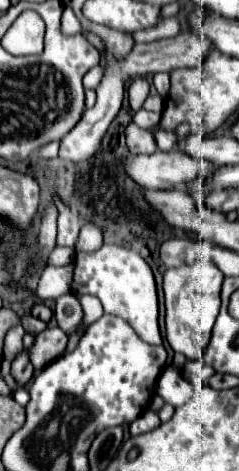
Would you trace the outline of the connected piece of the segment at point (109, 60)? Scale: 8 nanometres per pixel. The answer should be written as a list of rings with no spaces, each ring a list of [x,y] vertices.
[[[81,32],[85,36],[85,40],[89,40],[103,56],[105,64],[103,64],[103,80],[101,84],[97,86],[97,102],[93,108],[85,110],[81,122],[61,140],[59,144],[59,158],[61,160],[69,160],[69,162],[81,162],[81,160],[87,160],[91,158],[99,144],[101,144],[101,138],[103,134],[107,132],[109,124],[113,122],[113,118],[117,116],[119,108],[121,108],[121,102],[123,102],[123,86],[129,78],[133,76],[145,76],[145,74],[157,74],[157,72],[169,72],[169,70],[175,70],[175,68],[195,68],[197,64],[201,64],[207,56],[207,52],[211,50],[211,42],[197,36],[195,32],[181,32],[177,34],[175,38],[165,38],[165,40],[155,40],[155,42],[149,42],[149,44],[135,44],[133,50],[125,56],[125,58],[115,58],[107,48],[105,48],[105,42],[97,36],[93,36],[91,32]]]

